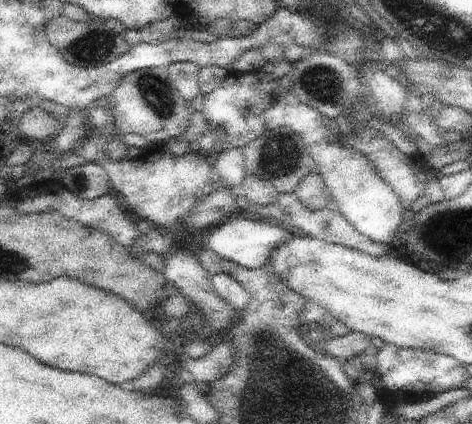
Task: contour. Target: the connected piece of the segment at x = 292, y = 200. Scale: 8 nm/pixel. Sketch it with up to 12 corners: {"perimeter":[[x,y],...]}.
{"perimeter":[[297,193],[280,201],[290,225],[305,235],[382,256],[385,243],[361,234],[331,200],[318,211]]}

